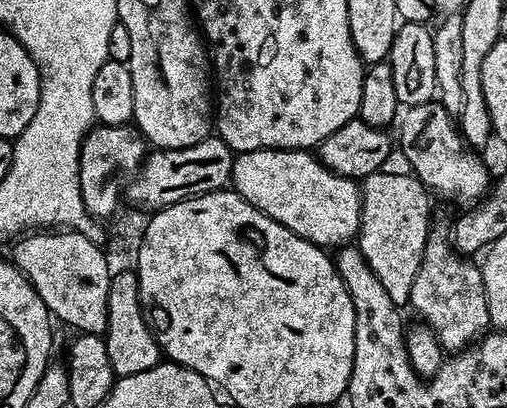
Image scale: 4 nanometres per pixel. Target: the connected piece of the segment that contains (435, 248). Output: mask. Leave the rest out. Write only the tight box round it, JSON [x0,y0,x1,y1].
[408,228,491,351]

